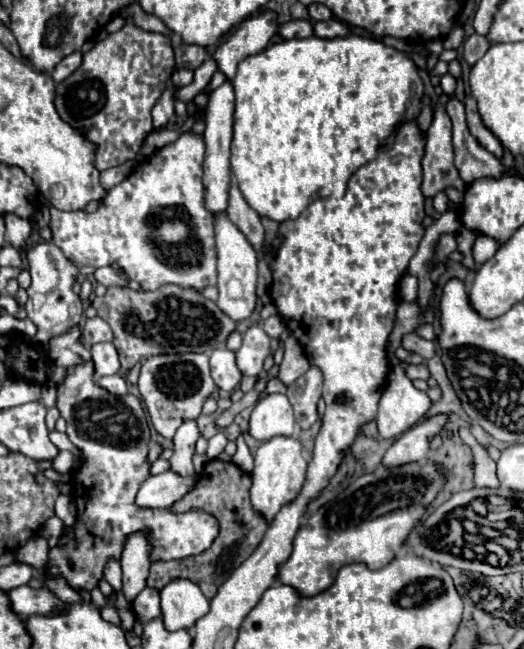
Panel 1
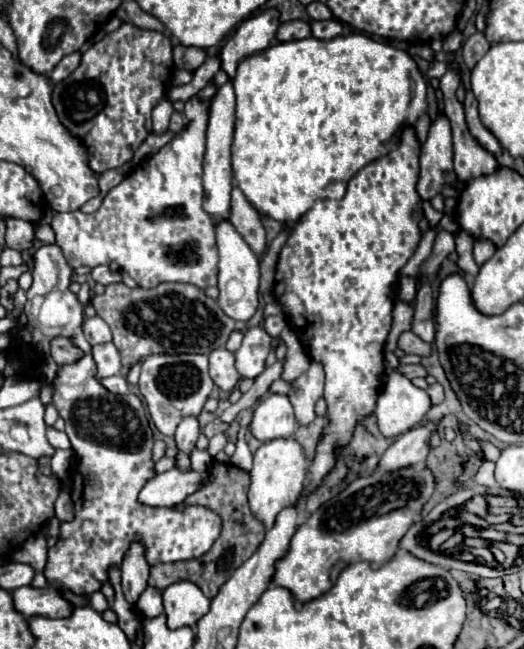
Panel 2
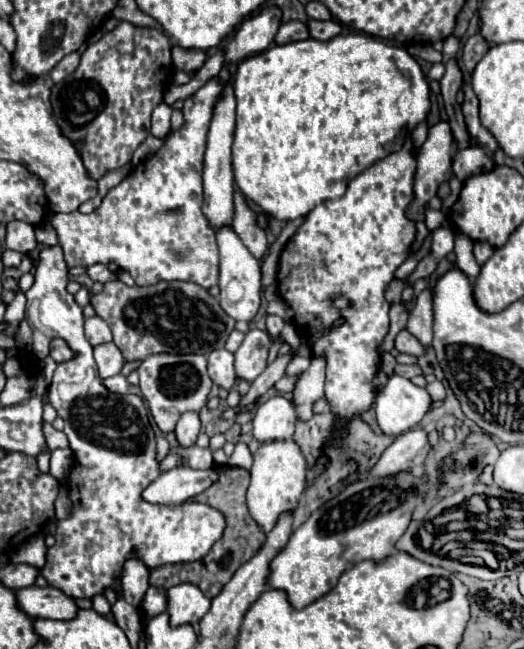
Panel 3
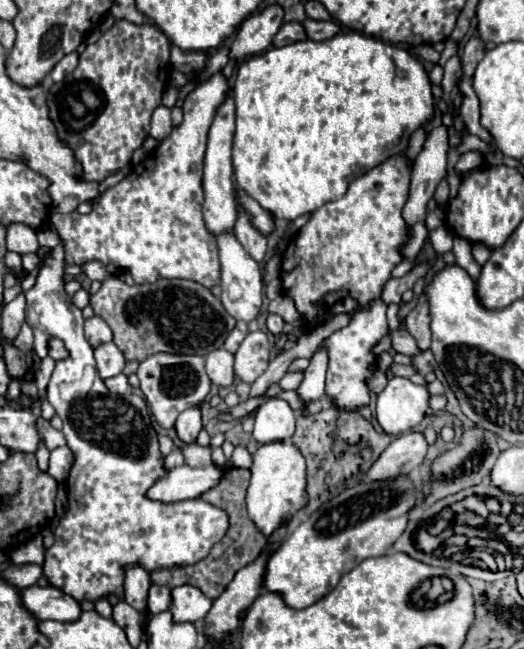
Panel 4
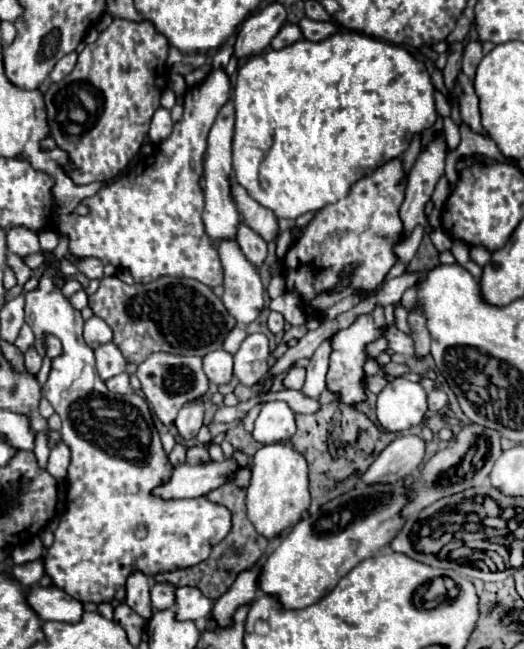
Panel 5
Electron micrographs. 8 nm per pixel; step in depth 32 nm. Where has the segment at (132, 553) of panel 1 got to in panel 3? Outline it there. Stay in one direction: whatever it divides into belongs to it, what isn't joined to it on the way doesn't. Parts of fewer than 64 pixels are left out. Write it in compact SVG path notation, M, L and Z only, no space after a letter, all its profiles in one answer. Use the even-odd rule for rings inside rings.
M134 558L134 560L128 560L124 564L124 572L122 572L122 594L124 594L124 600L128 604L132 604L134 608L140 608L142 600L144 600L144 592L148 590L148 576L150 576L150 570L144 566L142 560Z

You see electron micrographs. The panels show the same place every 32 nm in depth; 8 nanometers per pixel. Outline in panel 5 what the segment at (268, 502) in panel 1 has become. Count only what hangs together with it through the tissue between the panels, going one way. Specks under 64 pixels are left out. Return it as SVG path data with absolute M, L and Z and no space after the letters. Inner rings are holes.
M292 444L262 446L256 452L252 464L254 464L252 480L250 480L248 496L246 496L248 520L252 520L254 528L266 540L272 540L284 534L290 526L294 526L310 506L308 466L306 466L304 456L296 452Z

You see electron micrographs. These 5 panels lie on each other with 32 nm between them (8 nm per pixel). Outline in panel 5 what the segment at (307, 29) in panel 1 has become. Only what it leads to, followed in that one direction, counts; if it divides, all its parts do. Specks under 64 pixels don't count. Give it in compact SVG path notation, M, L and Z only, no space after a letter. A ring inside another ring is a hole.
M286 24L278 34L276 34L276 38L272 40L272 44L270 44L270 48L284 48L284 44L294 44L296 40L302 40L304 36L302 36L302 32L300 32L300 28L296 26L296 24Z

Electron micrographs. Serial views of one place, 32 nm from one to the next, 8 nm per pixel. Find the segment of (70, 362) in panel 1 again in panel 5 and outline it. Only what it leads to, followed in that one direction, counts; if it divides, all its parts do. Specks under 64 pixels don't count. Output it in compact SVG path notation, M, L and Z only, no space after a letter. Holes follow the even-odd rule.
M44 334L42 342L44 342L44 352L48 358L56 358L62 354L62 344L60 344L60 340L56 340L56 336Z

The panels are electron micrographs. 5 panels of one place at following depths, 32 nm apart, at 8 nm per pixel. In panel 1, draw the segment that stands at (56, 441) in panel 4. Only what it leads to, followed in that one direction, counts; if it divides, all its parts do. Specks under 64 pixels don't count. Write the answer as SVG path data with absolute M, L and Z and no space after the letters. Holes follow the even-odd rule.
M52 430L48 436L50 436L50 440L52 440L52 444L54 444L56 448L60 448L60 450L74 450L74 446L70 444L70 440L68 440L68 436L66 436L64 432Z

